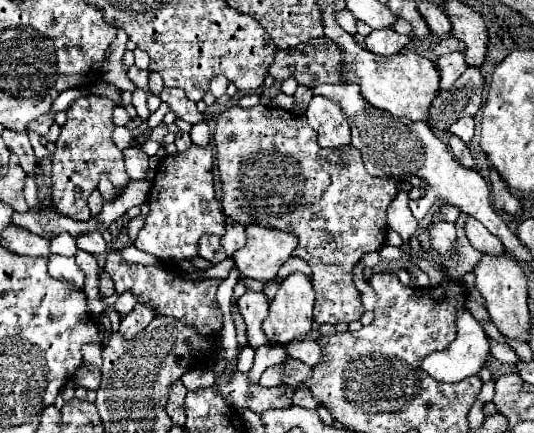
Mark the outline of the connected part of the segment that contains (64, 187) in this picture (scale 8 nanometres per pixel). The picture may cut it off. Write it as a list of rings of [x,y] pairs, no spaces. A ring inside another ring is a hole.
[[[96,95],[80,97],[74,103],[70,103],[70,107],[66,109],[68,121],[60,131],[56,151],[52,153],[52,199],[54,199],[56,211],[60,215],[74,219],[74,221],[88,221],[90,219],[88,195],[96,189],[98,177],[102,173],[108,175],[108,179],[112,181],[114,187],[126,187],[130,183],[126,169],[124,169],[122,151],[110,139],[110,135],[114,131],[112,109],[114,109],[114,103],[110,99],[96,97]],[[86,105],[90,107],[88,113],[96,111],[96,115],[86,117],[84,115]]]

